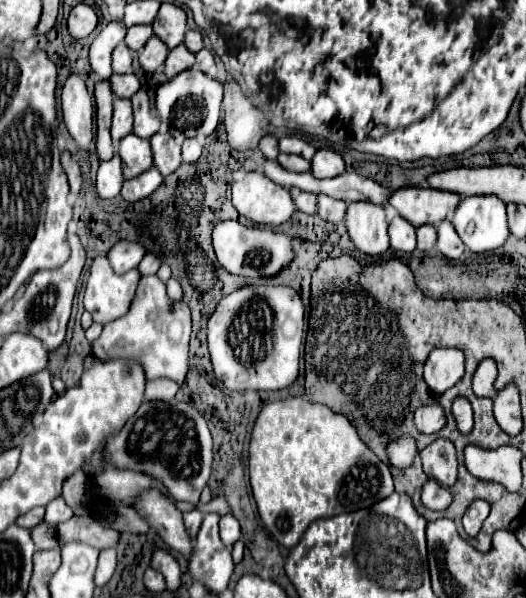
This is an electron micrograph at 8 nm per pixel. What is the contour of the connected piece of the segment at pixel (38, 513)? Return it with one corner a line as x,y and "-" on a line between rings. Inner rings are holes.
35,507
33,511
21,515
17,519
17,525
19,527
25,527
25,529
33,529
33,527
37,527
43,521
43,517
45,517
45,509
43,507

